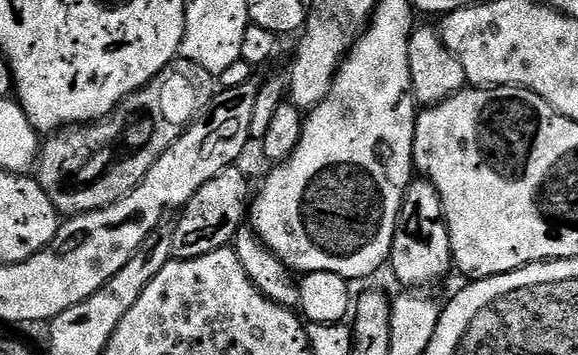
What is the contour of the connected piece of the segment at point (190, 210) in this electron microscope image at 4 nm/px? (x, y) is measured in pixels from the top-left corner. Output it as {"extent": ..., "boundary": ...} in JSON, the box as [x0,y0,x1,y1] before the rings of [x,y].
{"extent":[173,166,252,260],"boundary":[[[238,166],[224,169],[220,174],[216,174],[216,178],[204,182],[204,186],[196,190],[196,194],[192,194],[192,198],[177,217],[178,224],[173,225],[173,259],[191,260],[204,254],[212,254],[212,250],[227,247],[235,239],[237,231],[247,223],[248,209],[252,203],[252,188],[250,192],[250,180],[240,169]]]}

